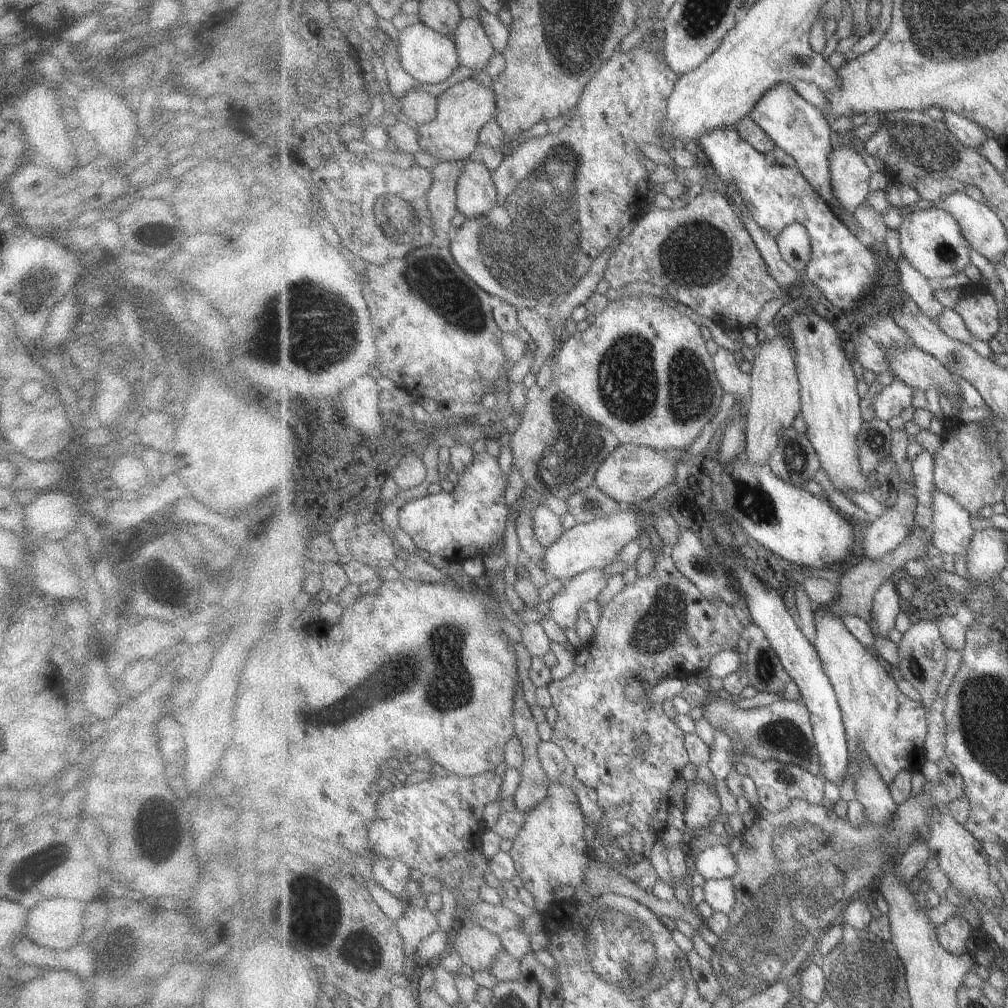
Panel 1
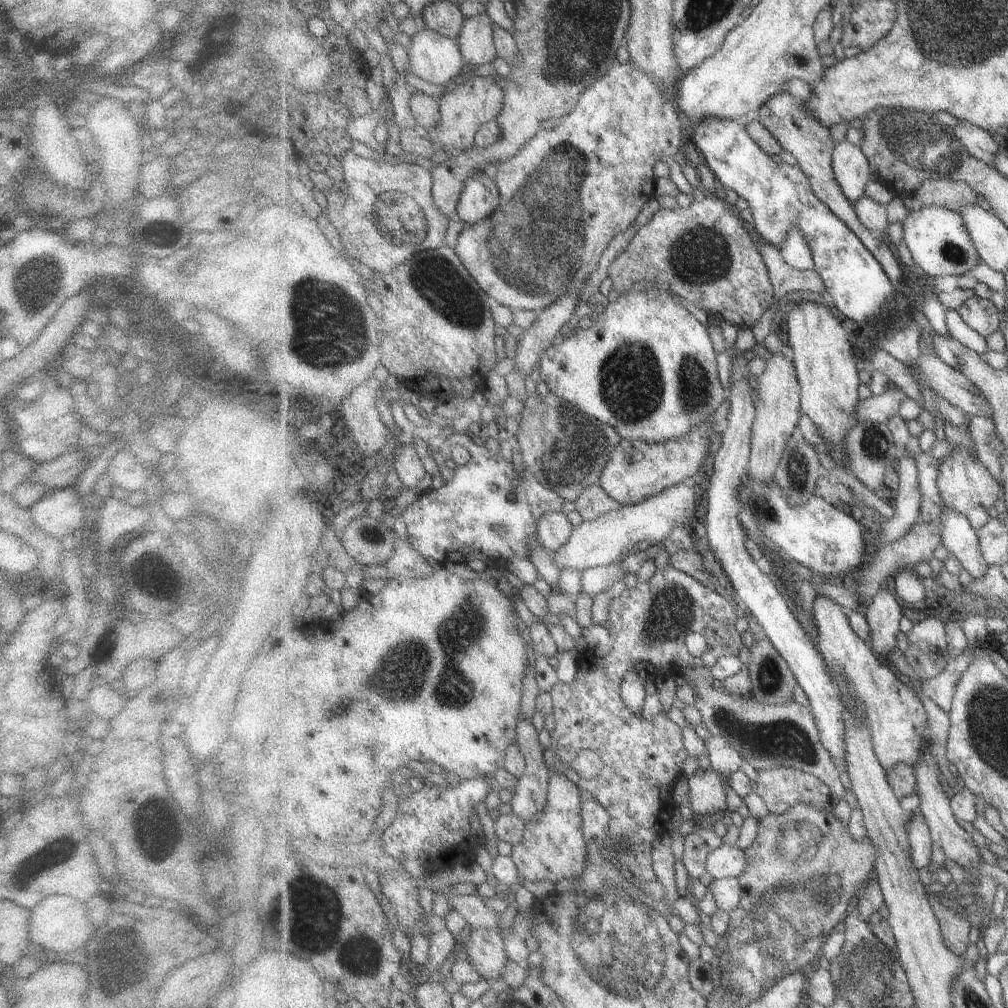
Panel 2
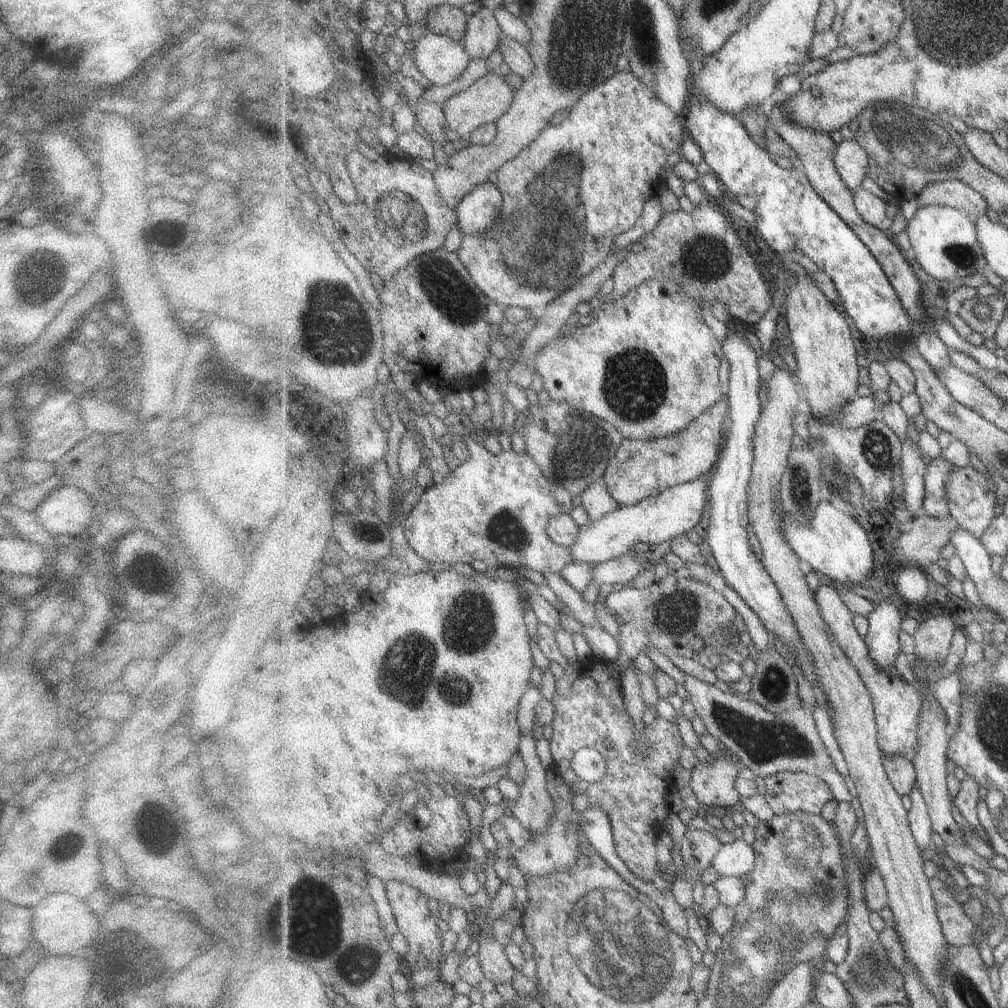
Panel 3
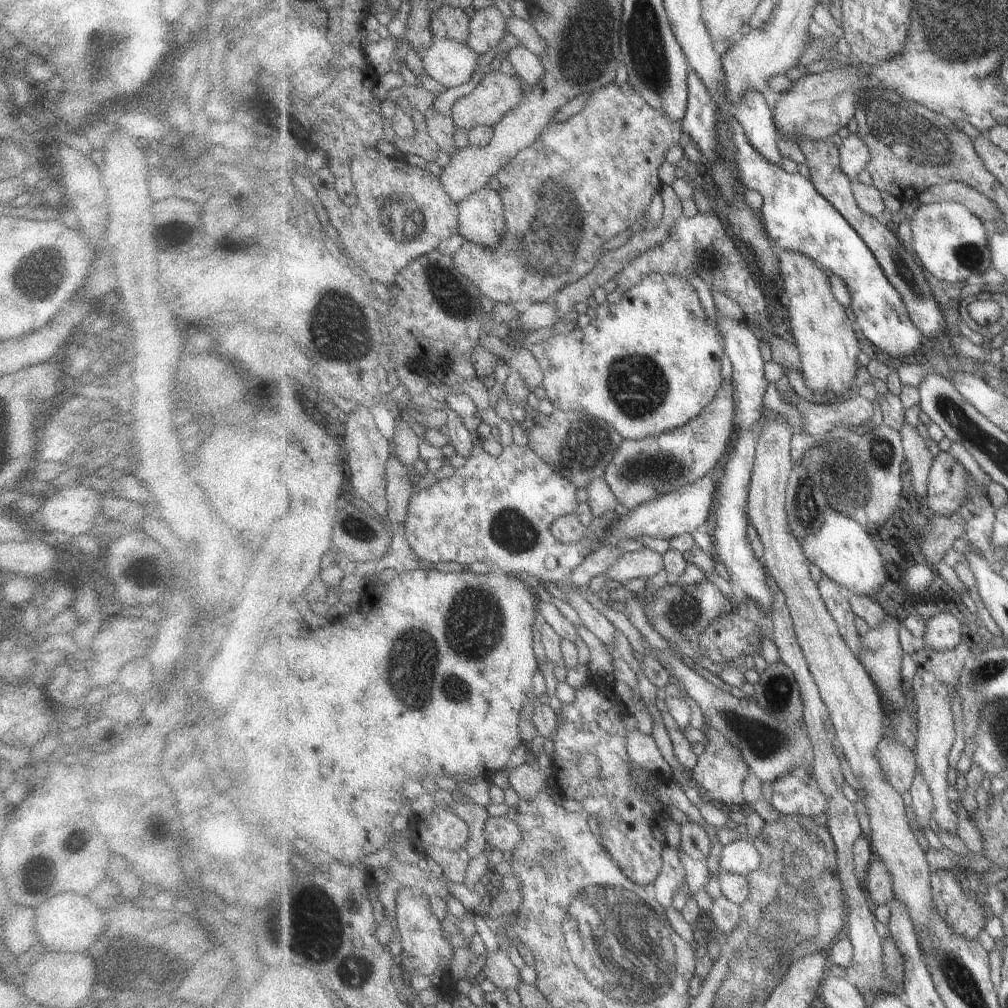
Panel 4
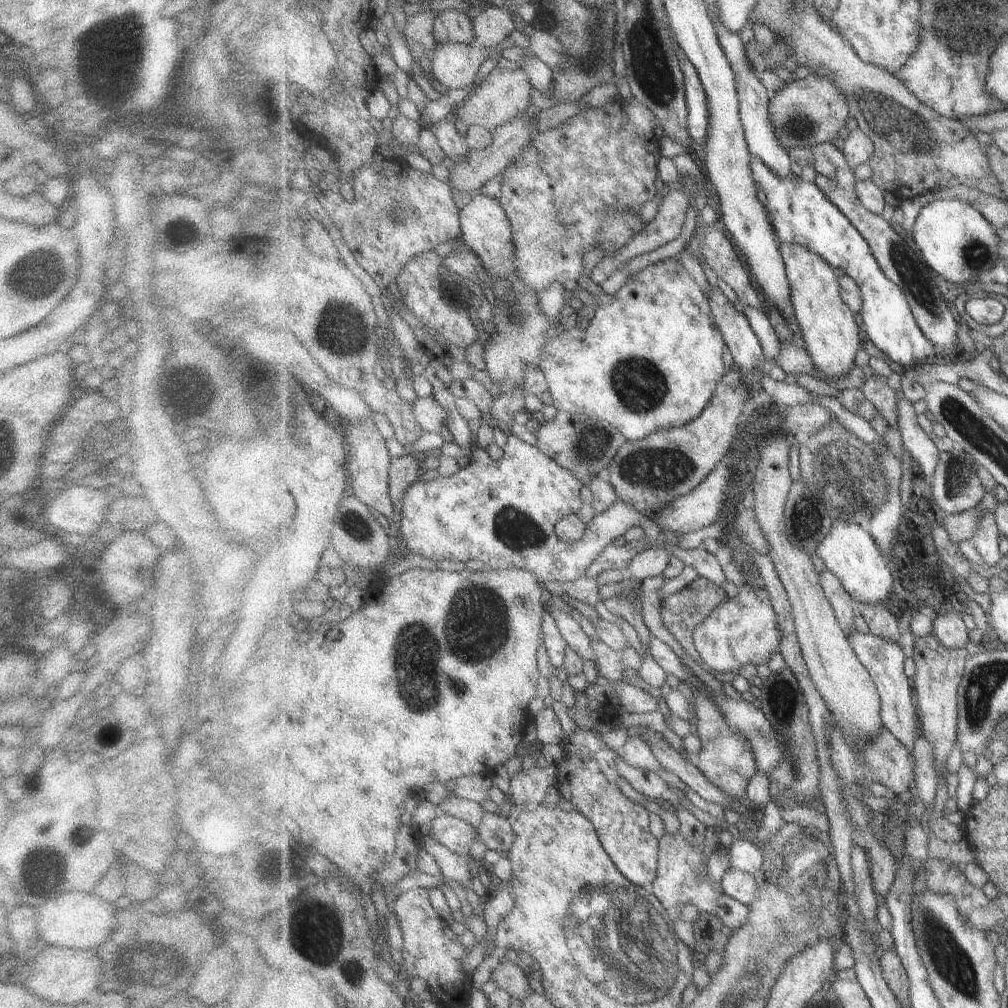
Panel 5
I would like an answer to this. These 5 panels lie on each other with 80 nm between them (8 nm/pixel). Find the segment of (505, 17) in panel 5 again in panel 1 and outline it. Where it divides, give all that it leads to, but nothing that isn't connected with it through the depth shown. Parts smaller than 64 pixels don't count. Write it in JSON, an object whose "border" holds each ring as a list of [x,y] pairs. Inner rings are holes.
{"border":[[[479,17],[461,21],[451,38],[459,50],[460,64],[472,70],[483,71],[495,54],[496,48]]]}

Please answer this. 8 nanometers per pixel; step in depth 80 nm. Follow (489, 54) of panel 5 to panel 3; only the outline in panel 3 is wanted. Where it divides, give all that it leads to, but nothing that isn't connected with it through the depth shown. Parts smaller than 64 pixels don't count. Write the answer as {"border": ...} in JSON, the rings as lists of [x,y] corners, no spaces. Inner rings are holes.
{"border":[[[433,31],[423,34],[414,44],[415,64],[431,83],[445,85],[467,70],[472,58],[462,41]]]}

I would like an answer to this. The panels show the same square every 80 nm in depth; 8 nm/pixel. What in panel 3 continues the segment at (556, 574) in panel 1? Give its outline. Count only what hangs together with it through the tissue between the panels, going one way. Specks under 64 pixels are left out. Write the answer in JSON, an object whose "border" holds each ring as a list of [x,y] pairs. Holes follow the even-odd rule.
{"border":[[[707,474],[706,477],[675,485],[663,493],[647,497],[639,504],[623,505],[599,520],[583,525],[577,540],[567,548],[572,552],[574,562],[598,565],[631,552],[629,550],[637,542],[661,544],[690,530],[698,530],[698,524],[703,520],[703,510],[707,500],[710,500],[710,480]]]}

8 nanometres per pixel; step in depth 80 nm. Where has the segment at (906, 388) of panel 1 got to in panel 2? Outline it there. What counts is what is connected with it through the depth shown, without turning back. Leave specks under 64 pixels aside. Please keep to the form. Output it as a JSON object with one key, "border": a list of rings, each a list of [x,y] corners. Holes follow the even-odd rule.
{"border":[[[896,386],[895,390],[888,390],[882,395],[873,395],[860,400],[856,408],[856,418],[861,421],[888,422],[901,408],[901,402],[908,396],[903,389]]]}

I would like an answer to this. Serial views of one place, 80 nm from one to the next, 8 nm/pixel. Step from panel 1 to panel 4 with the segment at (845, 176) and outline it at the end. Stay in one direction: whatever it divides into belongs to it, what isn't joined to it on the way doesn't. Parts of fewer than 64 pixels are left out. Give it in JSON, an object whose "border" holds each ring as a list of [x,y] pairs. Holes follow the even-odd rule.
{"border":[[[857,133],[850,134],[840,146],[840,165],[843,172],[850,178],[857,180],[860,172],[872,160],[872,151]]]}

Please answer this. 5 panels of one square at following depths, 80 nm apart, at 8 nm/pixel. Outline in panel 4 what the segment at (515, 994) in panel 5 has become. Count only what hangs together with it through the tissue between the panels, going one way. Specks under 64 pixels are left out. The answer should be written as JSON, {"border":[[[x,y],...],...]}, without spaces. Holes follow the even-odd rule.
{"border":[[[498,949],[494,953],[487,954],[483,971],[486,978],[491,979],[499,989],[515,990],[518,992],[522,983],[519,976],[519,967],[511,960],[508,952]]]}

